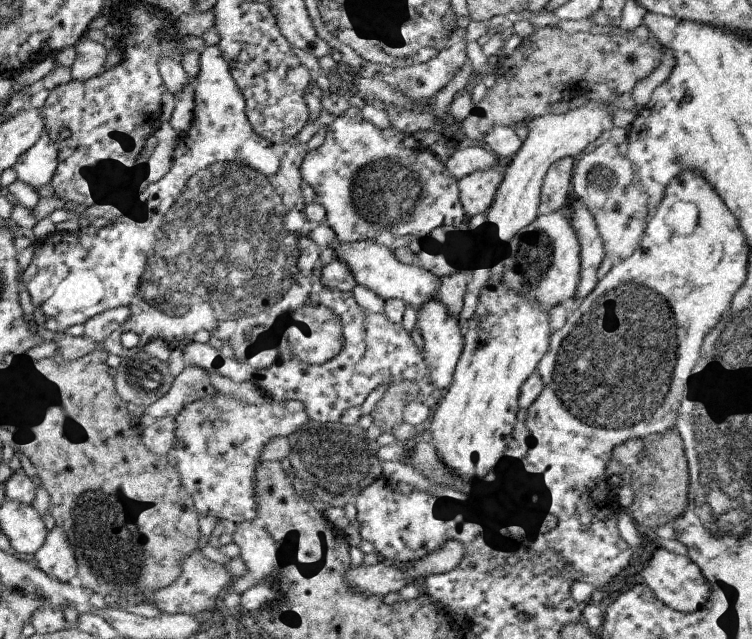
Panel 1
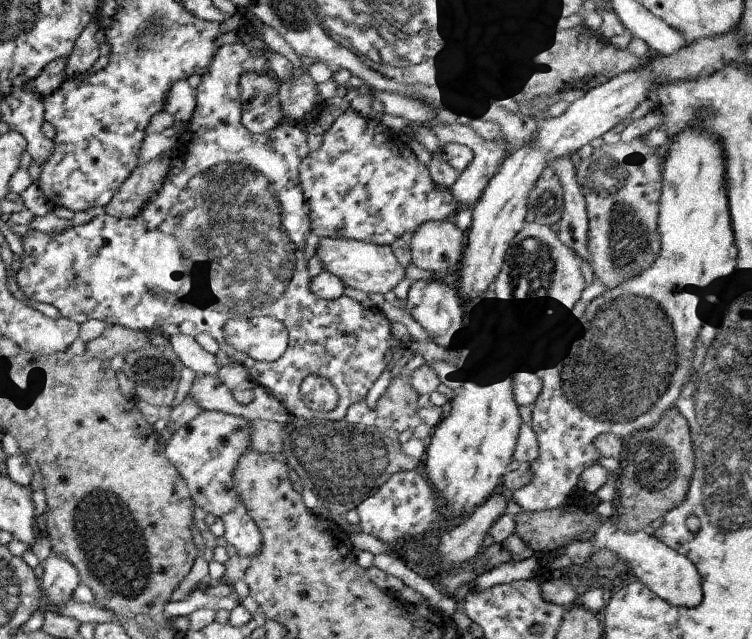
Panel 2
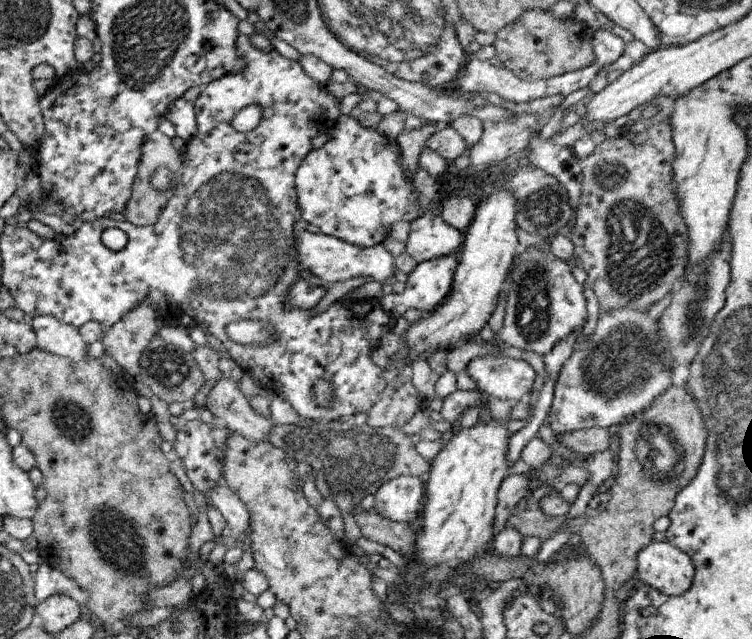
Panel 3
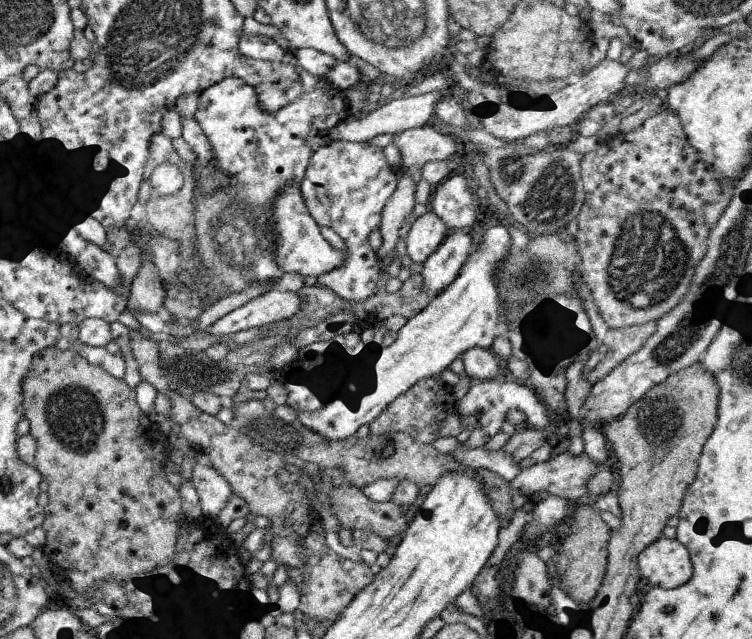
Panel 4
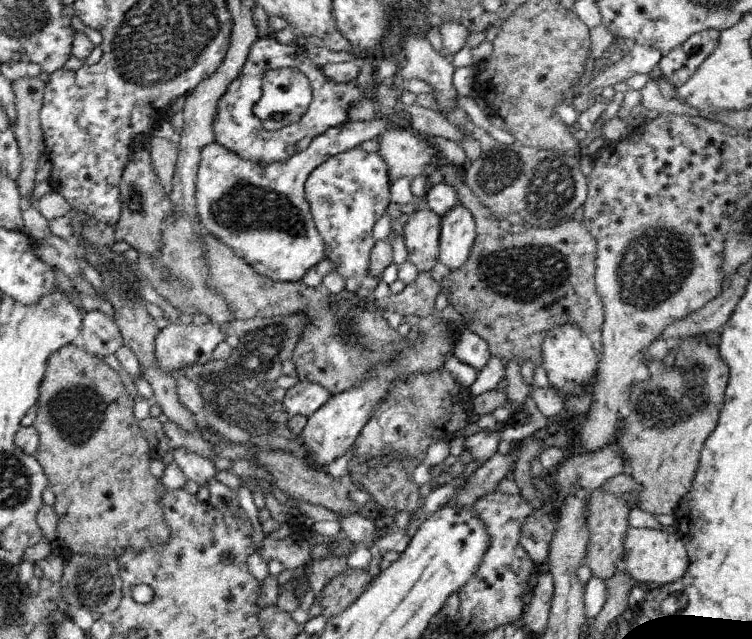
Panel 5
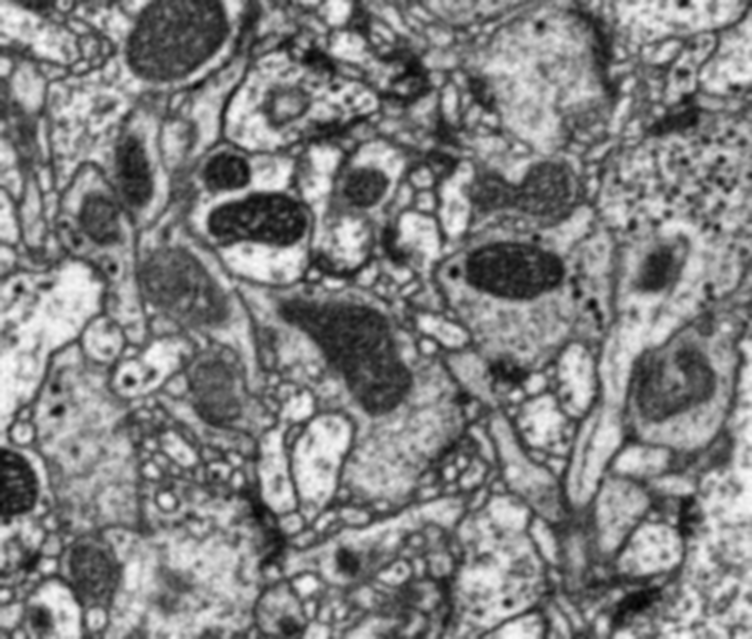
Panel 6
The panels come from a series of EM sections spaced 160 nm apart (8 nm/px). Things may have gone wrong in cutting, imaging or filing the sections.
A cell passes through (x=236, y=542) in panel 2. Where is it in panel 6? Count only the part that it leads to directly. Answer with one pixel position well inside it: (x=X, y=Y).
(x=176, y=445)

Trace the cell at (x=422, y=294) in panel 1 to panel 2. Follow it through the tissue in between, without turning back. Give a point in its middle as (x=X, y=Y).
(x=370, y=268)

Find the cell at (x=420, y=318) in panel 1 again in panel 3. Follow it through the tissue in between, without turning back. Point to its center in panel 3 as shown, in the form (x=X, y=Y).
(x=427, y=286)

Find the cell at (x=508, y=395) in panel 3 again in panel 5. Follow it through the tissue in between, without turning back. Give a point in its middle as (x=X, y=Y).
(x=470, y=350)

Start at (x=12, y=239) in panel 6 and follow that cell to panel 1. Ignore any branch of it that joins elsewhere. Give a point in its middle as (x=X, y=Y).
(x=20, y=131)

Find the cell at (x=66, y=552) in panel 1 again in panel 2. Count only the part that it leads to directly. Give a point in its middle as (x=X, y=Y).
(x=60, y=580)

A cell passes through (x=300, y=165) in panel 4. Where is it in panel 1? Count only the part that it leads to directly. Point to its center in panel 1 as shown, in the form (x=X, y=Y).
(x=220, y=245)

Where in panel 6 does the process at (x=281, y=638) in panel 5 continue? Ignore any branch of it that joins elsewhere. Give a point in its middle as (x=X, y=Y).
(x=279, y=613)

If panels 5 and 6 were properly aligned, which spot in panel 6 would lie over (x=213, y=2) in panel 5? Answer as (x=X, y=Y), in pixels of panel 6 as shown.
(x=213, y=2)

